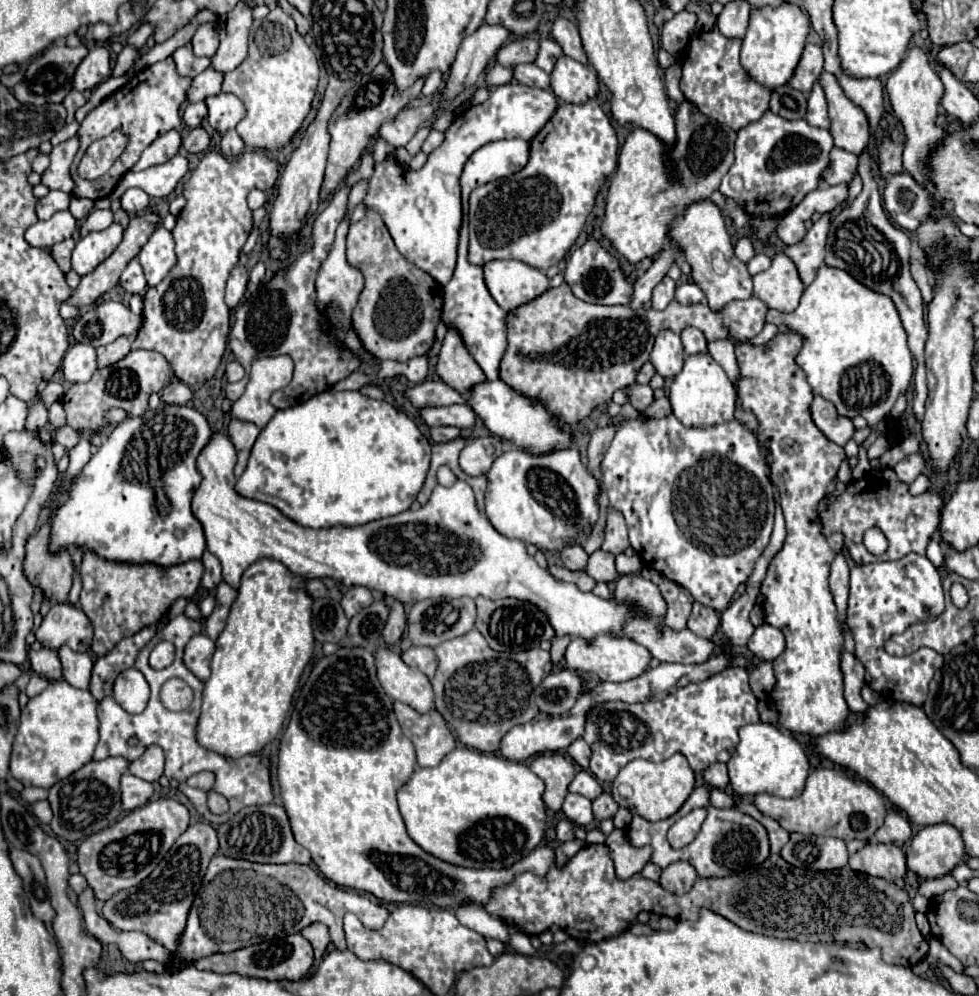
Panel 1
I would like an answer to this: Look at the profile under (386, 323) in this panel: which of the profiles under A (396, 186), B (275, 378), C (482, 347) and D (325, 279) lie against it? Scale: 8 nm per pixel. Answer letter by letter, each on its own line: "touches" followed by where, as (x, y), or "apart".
A: touches (399, 251)
B: apart
C: touches (441, 302)
D: touches (358, 271)

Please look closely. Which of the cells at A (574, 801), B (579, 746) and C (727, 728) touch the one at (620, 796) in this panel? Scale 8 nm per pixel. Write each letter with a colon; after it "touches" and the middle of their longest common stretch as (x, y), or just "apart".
A: apart
B: apart
C: touches (659, 761)

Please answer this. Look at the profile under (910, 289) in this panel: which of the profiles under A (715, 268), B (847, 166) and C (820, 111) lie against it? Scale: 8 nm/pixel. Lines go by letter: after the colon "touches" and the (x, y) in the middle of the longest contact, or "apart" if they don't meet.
A: apart
B: touches (858, 162)
C: apart

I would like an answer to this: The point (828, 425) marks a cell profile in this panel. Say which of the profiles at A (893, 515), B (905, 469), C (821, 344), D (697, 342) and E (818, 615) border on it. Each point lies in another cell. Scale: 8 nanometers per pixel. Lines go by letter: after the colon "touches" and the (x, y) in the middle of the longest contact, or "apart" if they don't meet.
A: apart
B: apart
C: touches (833, 406)
D: apart
E: touches (820, 429)

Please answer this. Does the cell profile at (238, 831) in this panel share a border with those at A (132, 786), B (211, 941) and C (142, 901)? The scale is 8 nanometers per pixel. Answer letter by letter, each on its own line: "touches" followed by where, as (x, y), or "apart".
A: apart
B: touches (263, 863)
C: touches (217, 839)

